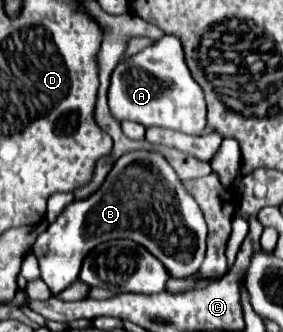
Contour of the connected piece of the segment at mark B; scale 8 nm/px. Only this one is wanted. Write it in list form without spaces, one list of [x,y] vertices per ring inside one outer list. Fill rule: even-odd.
[[[127,152],[119,160],[115,160],[101,188],[83,200],[73,200],[57,216],[57,220],[37,238],[35,256],[39,258],[41,278],[51,288],[53,294],[63,292],[73,280],[77,280],[81,262],[89,254],[89,250],[93,250],[101,242],[115,238],[127,238],[137,242],[139,246],[145,246],[149,252],[155,254],[155,258],[159,258],[165,264],[169,274],[175,278],[189,278],[199,272],[205,258],[205,238],[207,238],[205,218],[201,214],[199,204],[187,192],[185,184],[179,180],[175,170],[169,168],[169,162],[133,162],[133,152]]]

